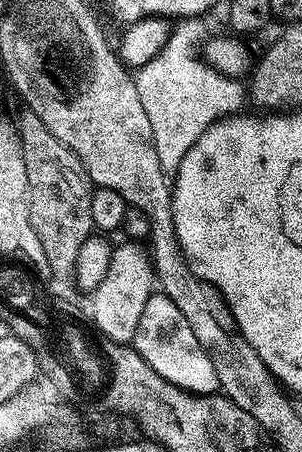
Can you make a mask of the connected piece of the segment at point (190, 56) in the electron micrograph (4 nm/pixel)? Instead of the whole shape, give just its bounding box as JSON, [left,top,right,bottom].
[134,18,246,174]

